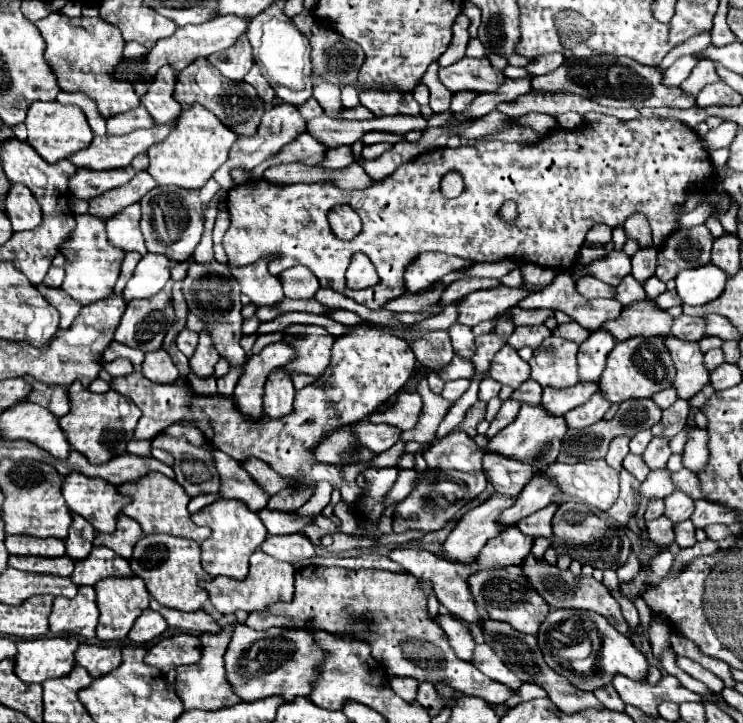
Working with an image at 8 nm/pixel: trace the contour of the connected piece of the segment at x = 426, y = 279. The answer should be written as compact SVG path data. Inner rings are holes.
M420 253L414 261L408 263L404 271L404 285L408 293L420 293L428 289L432 283L440 281L446 273L470 267L472 261L464 261L460 257L449 256L444 253Z

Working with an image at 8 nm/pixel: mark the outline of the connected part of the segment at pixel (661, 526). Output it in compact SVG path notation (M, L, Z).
M658 517L654 521L646 523L648 529L648 537L658 545L658 547L668 547L674 539L674 531L672 531L672 521L668 521L668 517Z

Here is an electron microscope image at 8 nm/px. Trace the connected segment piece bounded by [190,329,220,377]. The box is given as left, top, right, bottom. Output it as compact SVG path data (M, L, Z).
M204 329L200 333L200 343L196 347L196 353L192 355L190 359L190 367L200 375L200 377L206 377L206 375L212 375L214 373L214 365L218 363L218 353L216 353L216 347L212 345L212 337L208 337L208 331Z

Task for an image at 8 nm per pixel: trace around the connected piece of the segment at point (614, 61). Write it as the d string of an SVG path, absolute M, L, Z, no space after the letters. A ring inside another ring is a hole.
M600 55L590 59L566 59L562 67L548 75L540 75L532 79L534 91L546 91L546 93L574 93L588 97L600 105L610 105L610 109L620 107L692 107L695 99L690 95L684 95L680 87L664 87L662 85L662 73L656 67L640 65L628 57L614 57L614 55Z

